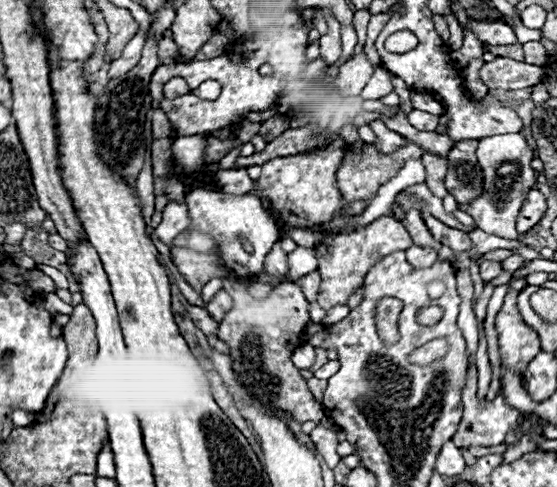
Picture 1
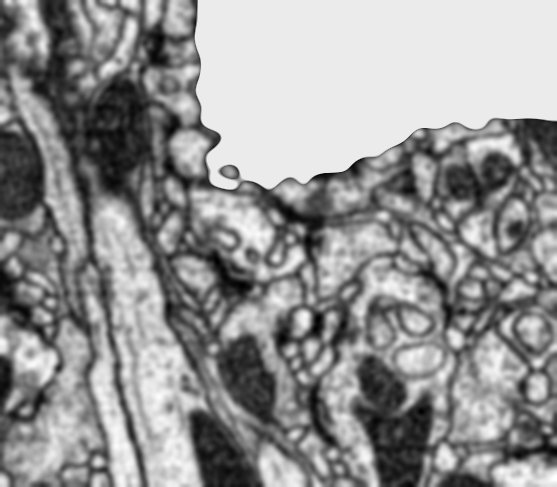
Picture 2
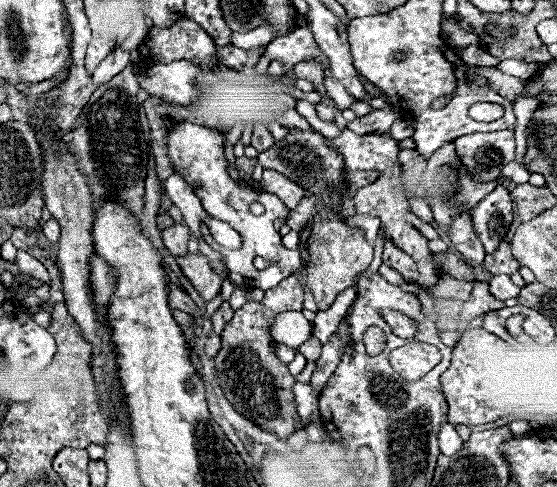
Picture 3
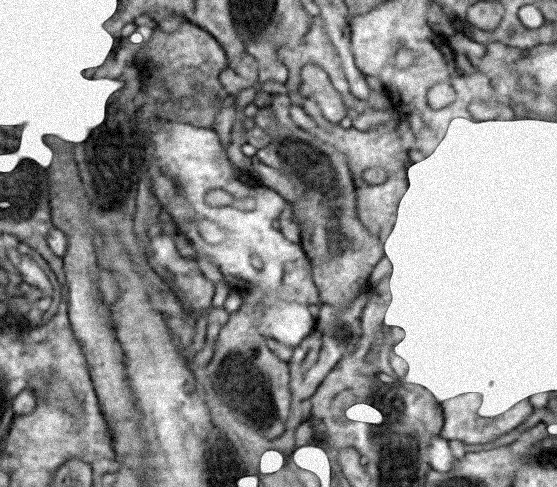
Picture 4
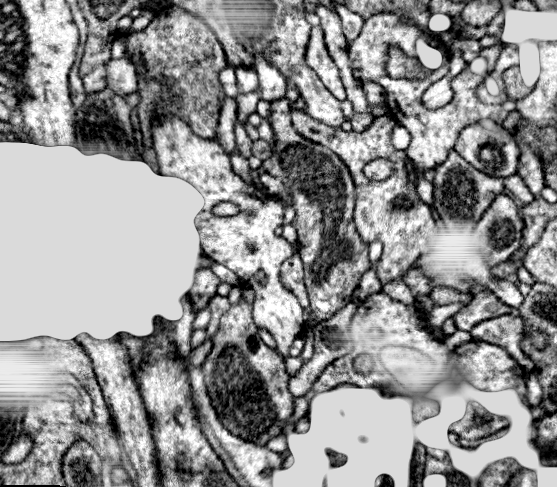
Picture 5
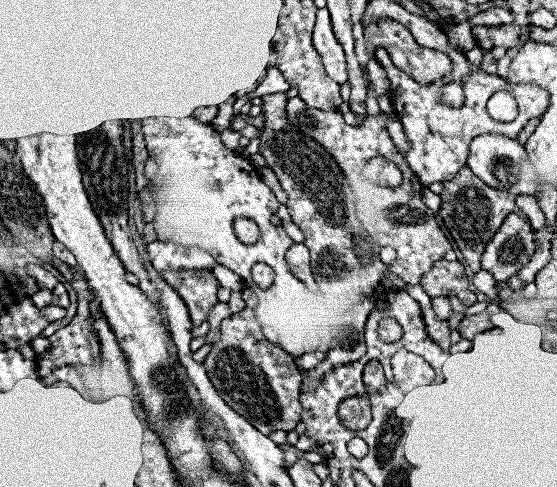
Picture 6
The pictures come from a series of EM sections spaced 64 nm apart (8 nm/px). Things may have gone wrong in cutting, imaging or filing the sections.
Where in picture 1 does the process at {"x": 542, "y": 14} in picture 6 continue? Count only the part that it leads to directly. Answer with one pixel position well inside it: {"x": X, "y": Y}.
{"x": 533, "y": 18}

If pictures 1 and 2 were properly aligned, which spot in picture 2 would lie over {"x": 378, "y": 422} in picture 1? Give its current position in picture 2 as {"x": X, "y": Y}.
{"x": 374, "y": 427}

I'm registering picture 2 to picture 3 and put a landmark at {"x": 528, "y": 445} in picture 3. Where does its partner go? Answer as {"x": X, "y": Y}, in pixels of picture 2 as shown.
{"x": 526, "y": 470}

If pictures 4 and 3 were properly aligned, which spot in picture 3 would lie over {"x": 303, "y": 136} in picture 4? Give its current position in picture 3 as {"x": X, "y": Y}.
{"x": 299, "y": 138}

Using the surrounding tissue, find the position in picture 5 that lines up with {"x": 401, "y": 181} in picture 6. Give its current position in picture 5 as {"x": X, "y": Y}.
{"x": 397, "y": 172}

